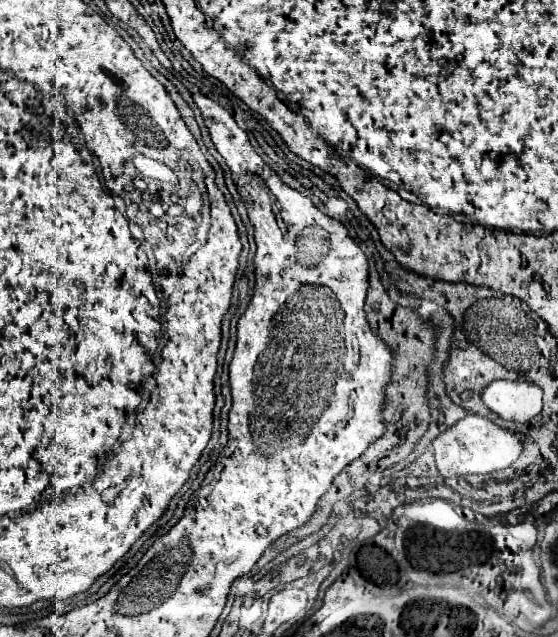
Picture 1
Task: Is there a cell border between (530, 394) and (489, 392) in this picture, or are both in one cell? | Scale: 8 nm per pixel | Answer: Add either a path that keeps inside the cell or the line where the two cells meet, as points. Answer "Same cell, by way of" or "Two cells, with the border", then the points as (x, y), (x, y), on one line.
Same cell, by way of (510, 391)

